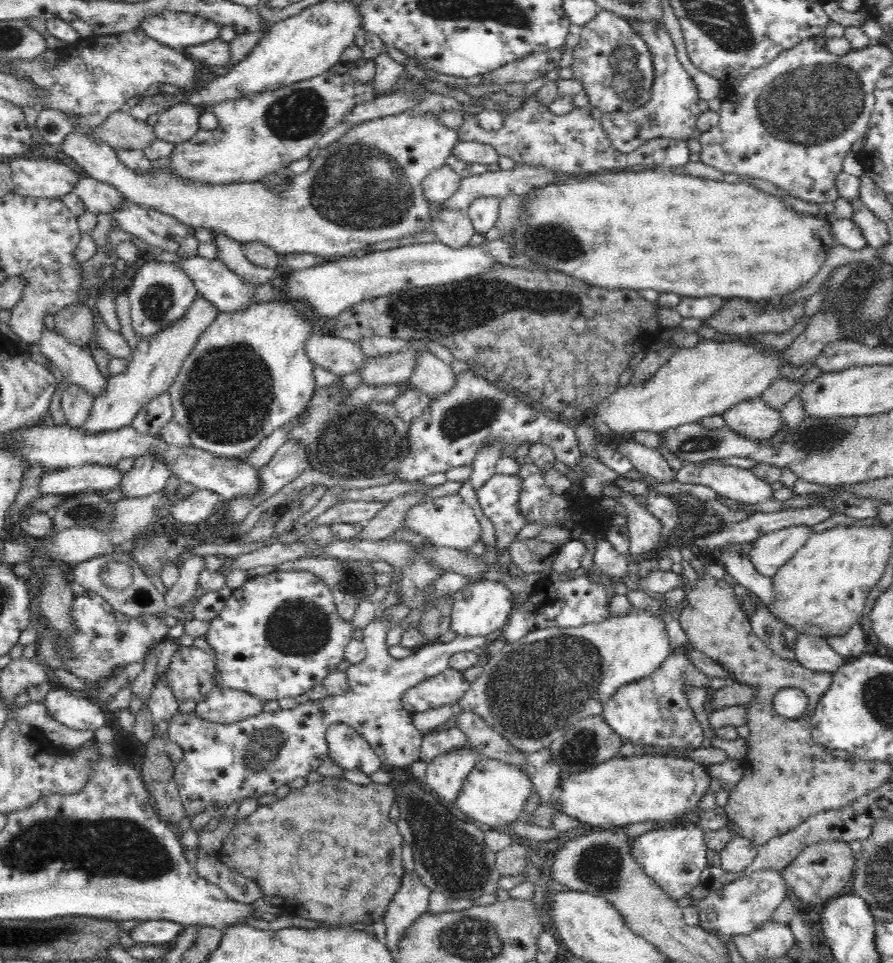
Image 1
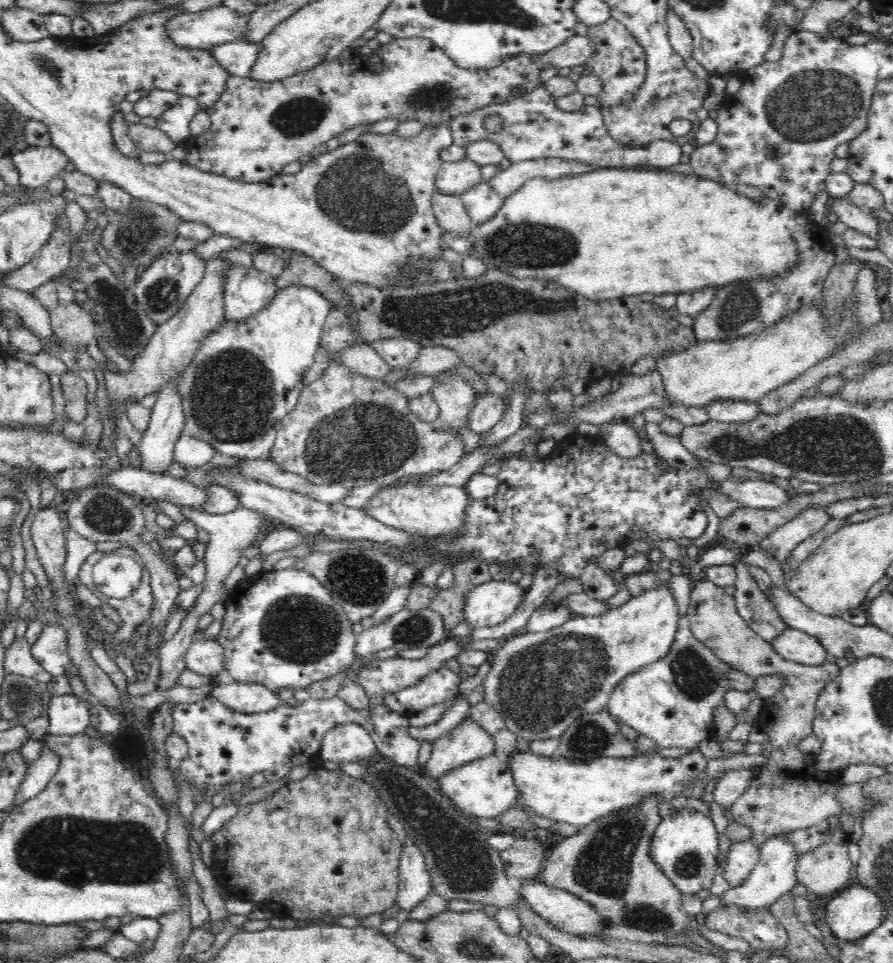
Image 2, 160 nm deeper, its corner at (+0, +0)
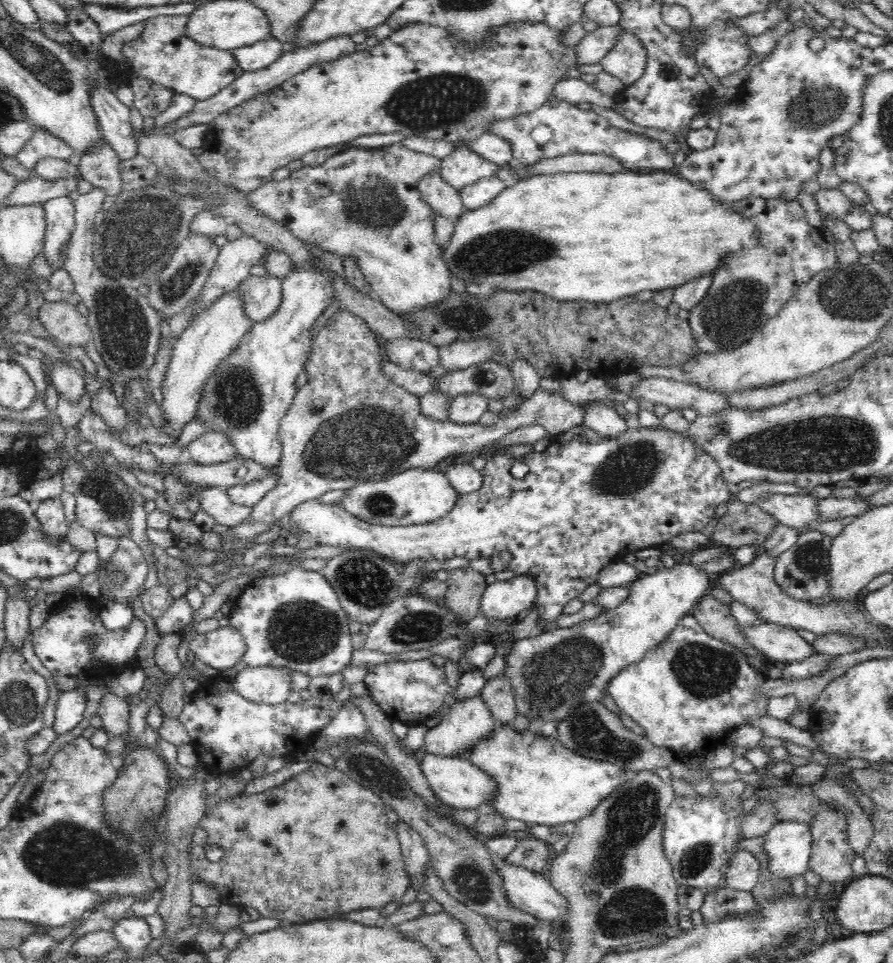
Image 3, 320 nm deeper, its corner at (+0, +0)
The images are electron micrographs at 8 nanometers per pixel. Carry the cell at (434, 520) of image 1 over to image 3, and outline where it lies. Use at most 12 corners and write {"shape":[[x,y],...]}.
{"shape":[[408,468],[335,504],[370,524],[446,516],[458,496],[440,469]]}

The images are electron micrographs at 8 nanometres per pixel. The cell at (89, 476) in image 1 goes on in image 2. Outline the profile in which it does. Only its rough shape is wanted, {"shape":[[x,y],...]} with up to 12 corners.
{"shape":[[124,466],[104,484],[203,510],[209,486]]}

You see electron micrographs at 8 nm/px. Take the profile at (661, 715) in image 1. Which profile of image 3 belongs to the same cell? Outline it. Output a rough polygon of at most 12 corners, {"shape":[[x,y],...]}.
{"shape":[[690,614],[607,689],[654,746],[706,758],[769,715],[739,646]]}

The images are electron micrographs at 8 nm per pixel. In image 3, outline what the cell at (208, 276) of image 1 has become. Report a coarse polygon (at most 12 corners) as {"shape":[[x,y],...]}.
{"shape":[[250,275],[239,286],[250,320],[278,312],[283,279]]}

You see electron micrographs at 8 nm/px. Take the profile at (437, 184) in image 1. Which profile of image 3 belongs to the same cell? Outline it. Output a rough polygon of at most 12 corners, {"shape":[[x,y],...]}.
{"shape":[[455,147],[441,159],[439,172],[456,190],[497,174],[499,166]]}

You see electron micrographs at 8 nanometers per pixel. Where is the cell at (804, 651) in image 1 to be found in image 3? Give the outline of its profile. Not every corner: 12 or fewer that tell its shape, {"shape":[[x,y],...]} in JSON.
{"shape":[[762,622],[740,635],[774,661],[815,652],[798,631]]}

